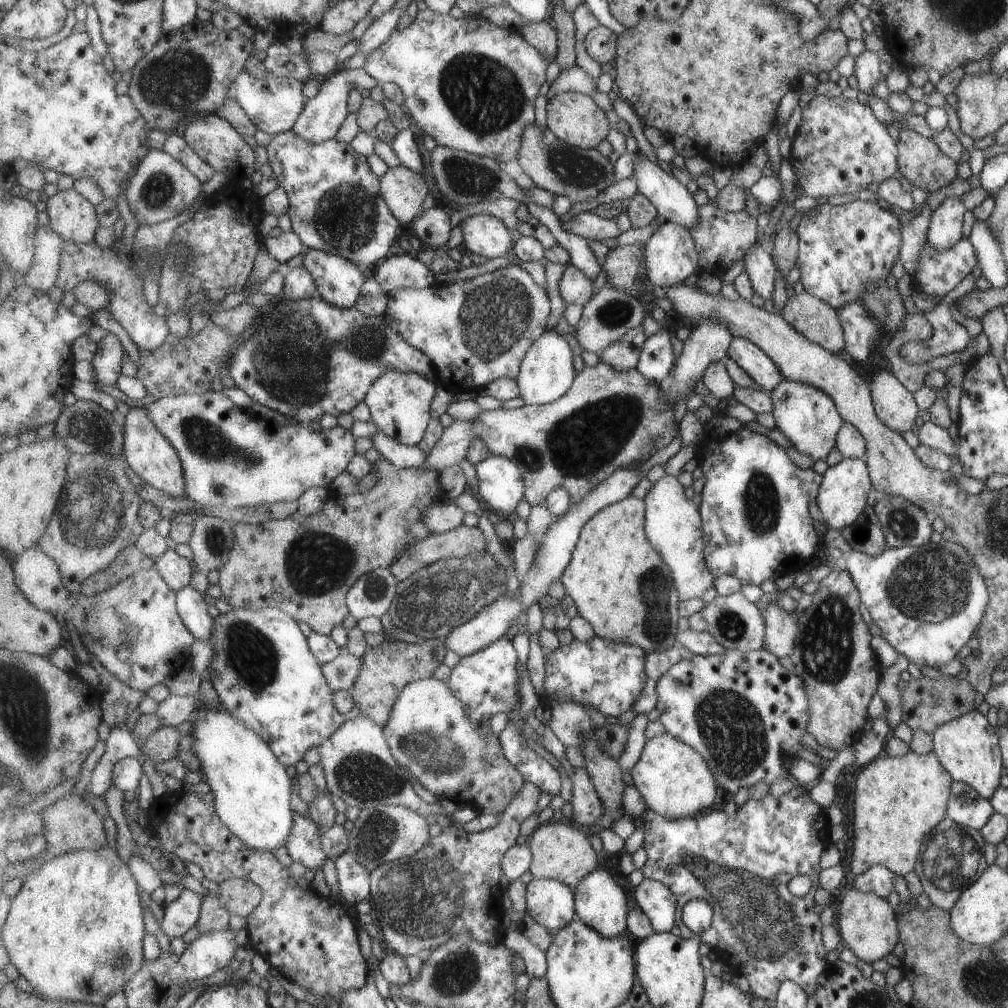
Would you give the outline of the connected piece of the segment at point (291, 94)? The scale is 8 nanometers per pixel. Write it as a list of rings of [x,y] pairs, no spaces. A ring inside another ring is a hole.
[[[245,70],[233,84],[231,93],[259,130],[275,136],[290,131],[300,119],[301,111],[308,100],[304,93],[304,84],[305,80],[280,77],[271,72],[257,80]]]

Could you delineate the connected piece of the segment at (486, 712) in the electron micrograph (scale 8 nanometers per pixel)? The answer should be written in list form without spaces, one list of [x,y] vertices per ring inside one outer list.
[[[503,637],[474,655],[463,657],[452,669],[446,680],[453,694],[463,703],[468,717],[477,723],[499,712],[508,713],[519,703],[519,656],[511,639]]]

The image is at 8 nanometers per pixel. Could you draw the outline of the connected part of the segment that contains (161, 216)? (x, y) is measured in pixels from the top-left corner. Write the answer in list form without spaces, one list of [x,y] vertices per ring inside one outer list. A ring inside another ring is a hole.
[[[151,149],[129,181],[127,200],[138,225],[167,222],[179,216],[201,192],[202,182],[181,161],[162,149]]]

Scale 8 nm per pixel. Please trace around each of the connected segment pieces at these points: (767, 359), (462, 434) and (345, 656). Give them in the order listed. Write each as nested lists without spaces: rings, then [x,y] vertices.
[[[734,337],[729,358],[741,366],[747,374],[750,374],[765,392],[772,394],[777,385],[785,380],[776,361],[760,345],[747,337]]]
[[[599,360],[594,367],[584,366],[577,373],[569,392],[555,402],[546,405],[524,404],[516,409],[486,410],[473,421],[455,421],[427,455],[427,460],[438,471],[451,464],[457,465],[468,455],[473,440],[482,438],[486,440],[493,455],[509,457],[509,460],[520,465],[526,482],[525,499],[532,507],[547,507],[548,496],[559,487],[569,491],[574,506],[599,488],[615,471],[639,465],[644,459],[651,458],[658,449],[669,446],[679,436],[675,408],[666,399],[663,390],[665,385],[663,382],[651,382],[637,367],[618,371],[607,361]]]
[[[341,653],[335,660],[325,663],[322,671],[329,680],[330,687],[337,691],[351,691],[362,667],[361,658],[351,653]]]

